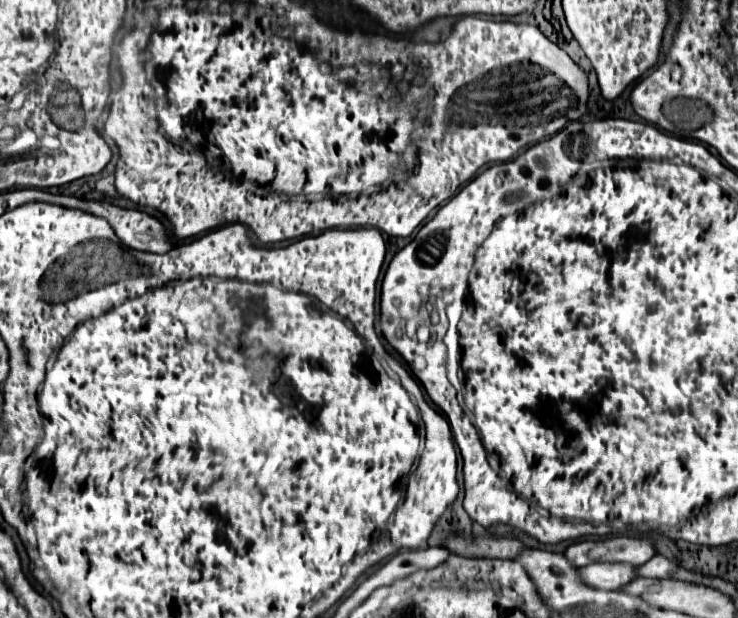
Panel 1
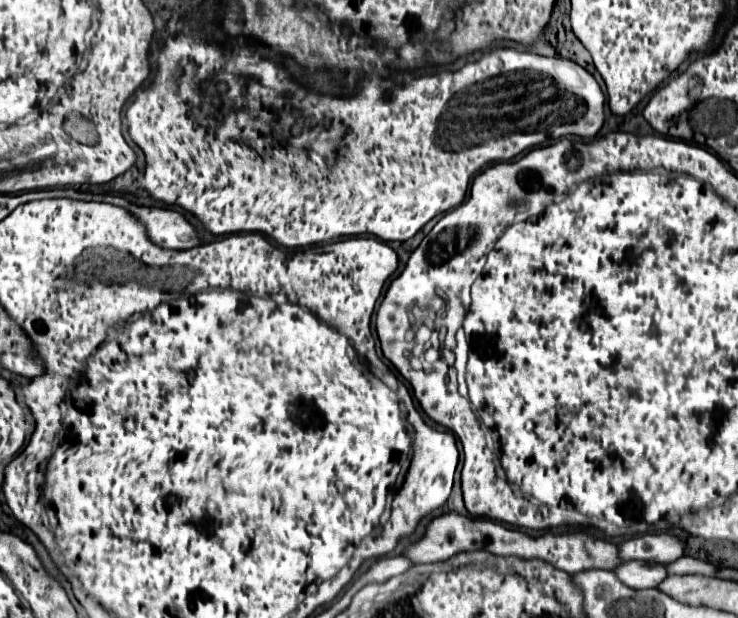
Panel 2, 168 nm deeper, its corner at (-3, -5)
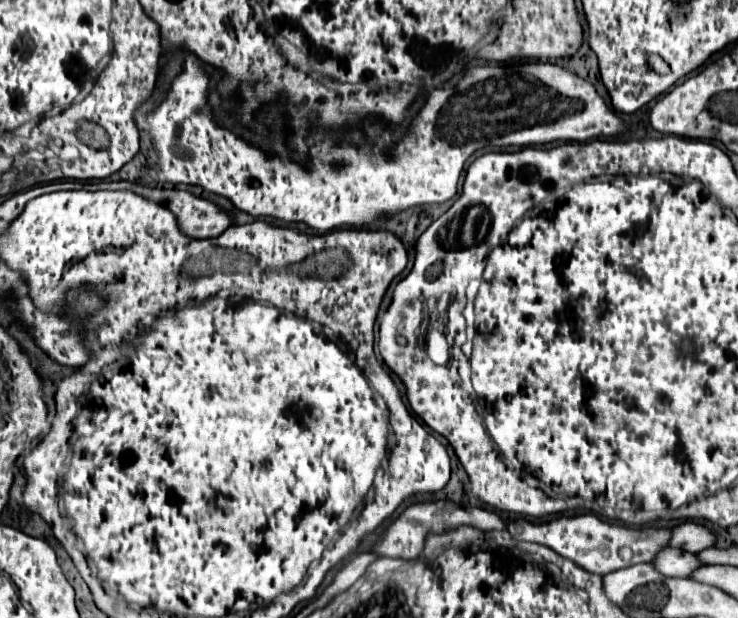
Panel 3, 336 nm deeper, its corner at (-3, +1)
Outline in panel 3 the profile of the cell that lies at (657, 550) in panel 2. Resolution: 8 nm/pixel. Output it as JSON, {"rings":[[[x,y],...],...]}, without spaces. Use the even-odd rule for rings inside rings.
{"rings":[[[684,522],[672,528],[672,538],[668,540],[668,546],[696,554],[708,546],[714,546],[714,536],[700,524]]]}

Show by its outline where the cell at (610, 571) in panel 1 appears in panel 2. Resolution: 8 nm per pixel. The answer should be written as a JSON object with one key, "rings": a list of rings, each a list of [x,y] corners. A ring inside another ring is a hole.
{"rings":[[[624,562],[614,572],[626,586],[636,590],[656,588],[668,576],[664,564],[652,564],[652,562]]]}

